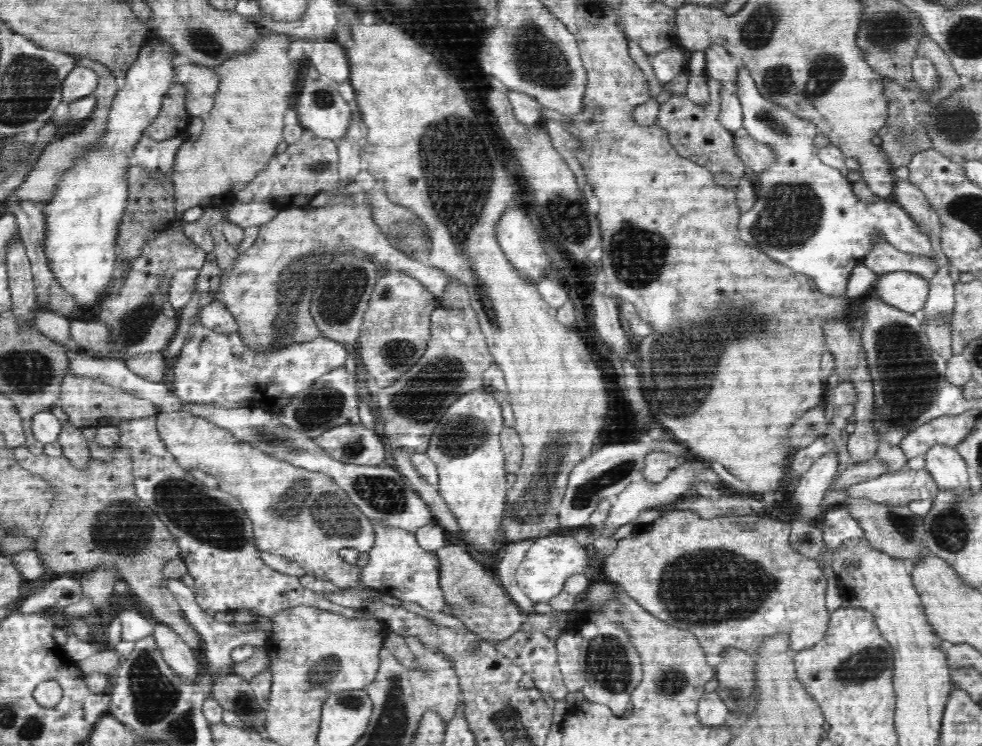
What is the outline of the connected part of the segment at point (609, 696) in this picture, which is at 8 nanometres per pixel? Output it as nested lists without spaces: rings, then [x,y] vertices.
[[[592,621],[586,622],[580,633],[583,638],[580,659],[585,675],[582,694],[589,702],[608,706],[615,716],[624,715],[630,704],[632,690],[642,682],[642,662],[632,646],[630,633],[626,633],[626,629],[618,622],[598,625]]]

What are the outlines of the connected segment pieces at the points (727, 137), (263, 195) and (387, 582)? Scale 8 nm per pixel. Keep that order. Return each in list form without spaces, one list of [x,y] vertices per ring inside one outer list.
[[[709,78],[710,102],[708,104],[696,104],[685,96],[671,96],[666,102],[660,104],[659,113],[655,125],[668,132],[669,141],[682,158],[688,158],[700,166],[706,167],[712,174],[725,172],[733,178],[745,178],[745,164],[738,158],[733,141],[733,133],[726,130],[720,123],[720,95],[722,83],[719,80]]]
[[[305,129],[294,144],[288,145],[284,152],[274,154],[268,166],[239,190],[236,200],[246,203],[265,202],[275,206],[279,211],[292,207],[304,209],[319,192],[336,188],[338,180],[340,174],[337,143],[320,138],[314,131]]]
[[[374,524],[375,543],[369,550],[369,560],[362,567],[360,579],[370,589],[382,590],[402,601],[416,602],[430,612],[441,612],[445,607],[446,599],[439,585],[439,562],[435,551],[426,550],[419,545],[414,532],[398,528],[384,528],[381,524]]]

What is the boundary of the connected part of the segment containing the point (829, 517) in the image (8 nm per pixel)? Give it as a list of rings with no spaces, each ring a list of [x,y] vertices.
[[[833,505],[822,514],[818,525],[823,529],[823,541],[828,554],[854,538],[865,538],[865,532],[860,523],[850,515],[850,511]]]

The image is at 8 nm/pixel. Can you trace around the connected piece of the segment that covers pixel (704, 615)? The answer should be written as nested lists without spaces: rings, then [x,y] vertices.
[[[671,510],[662,514],[661,518],[649,524],[636,525],[634,530],[626,538],[617,540],[617,547],[604,560],[604,572],[607,580],[613,584],[617,584],[621,589],[634,601],[636,601],[646,612],[653,614],[662,622],[670,622],[670,626],[678,626],[680,630],[691,632],[700,647],[705,653],[716,654],[716,656],[724,656],[726,648],[735,648],[736,650],[744,650],[751,656],[758,654],[760,644],[764,638],[774,636],[774,634],[789,634],[790,650],[800,652],[800,650],[808,650],[808,648],[818,644],[824,633],[827,631],[827,626],[831,615],[826,611],[826,578],[817,561],[814,558],[806,558],[802,556],[789,543],[790,525],[778,518],[770,518],[766,515],[757,515],[751,512],[749,515],[728,515],[727,517],[718,516],[718,518],[702,518],[702,516],[692,512],[692,510]]]

